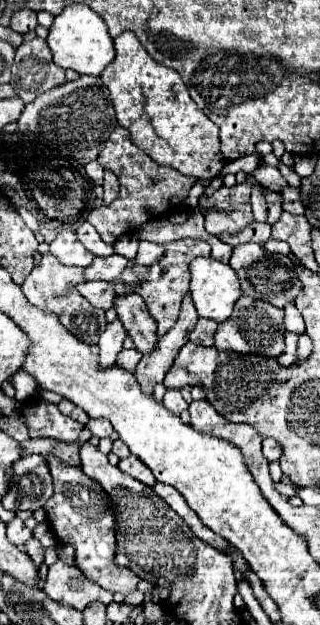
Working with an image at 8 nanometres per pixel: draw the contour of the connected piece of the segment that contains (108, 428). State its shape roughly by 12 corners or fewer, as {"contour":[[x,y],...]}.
{"contour":[[89,420],[87,428],[99,438],[113,432],[109,420]]}

